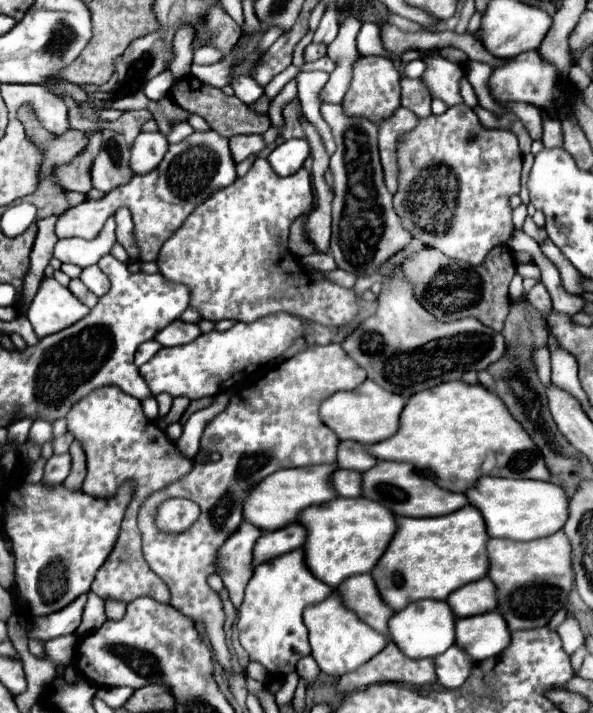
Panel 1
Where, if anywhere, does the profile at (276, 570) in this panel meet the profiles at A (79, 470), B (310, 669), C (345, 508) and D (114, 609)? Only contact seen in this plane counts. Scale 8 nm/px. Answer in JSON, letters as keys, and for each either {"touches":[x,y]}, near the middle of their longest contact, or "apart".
{"A":"apart","B":{"touches":[299,659]},"C":{"touches":[311,570]},"D":"apart"}

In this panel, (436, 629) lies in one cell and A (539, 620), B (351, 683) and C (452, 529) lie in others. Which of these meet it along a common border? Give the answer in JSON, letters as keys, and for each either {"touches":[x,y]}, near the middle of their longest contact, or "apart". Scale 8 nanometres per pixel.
{"A":"apart","B":{"touches":[407,655]},"C":{"touches":[420,599]}}

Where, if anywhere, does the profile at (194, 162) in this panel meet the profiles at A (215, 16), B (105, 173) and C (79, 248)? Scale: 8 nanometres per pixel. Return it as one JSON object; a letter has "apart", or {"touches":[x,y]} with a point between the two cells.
{"A":"apart","B":{"touches":[120,185]},"C":{"touches":[87,238]}}

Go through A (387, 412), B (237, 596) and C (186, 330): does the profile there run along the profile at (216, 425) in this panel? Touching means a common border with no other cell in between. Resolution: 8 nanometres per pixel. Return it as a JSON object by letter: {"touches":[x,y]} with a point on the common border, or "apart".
{"A":{"touches":[326,399]},"B":{"touches":[223,544]},"C":"apart"}

